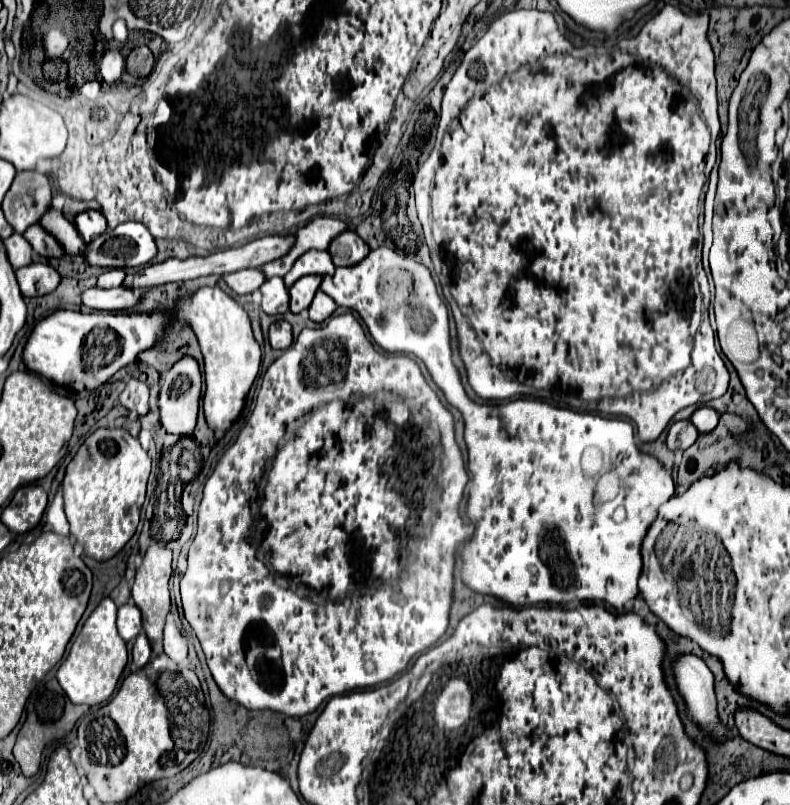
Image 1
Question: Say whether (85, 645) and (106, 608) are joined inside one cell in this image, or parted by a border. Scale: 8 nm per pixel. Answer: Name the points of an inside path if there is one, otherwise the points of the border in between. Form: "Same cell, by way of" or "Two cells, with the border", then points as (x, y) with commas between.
Same cell, by way of (103, 628)

